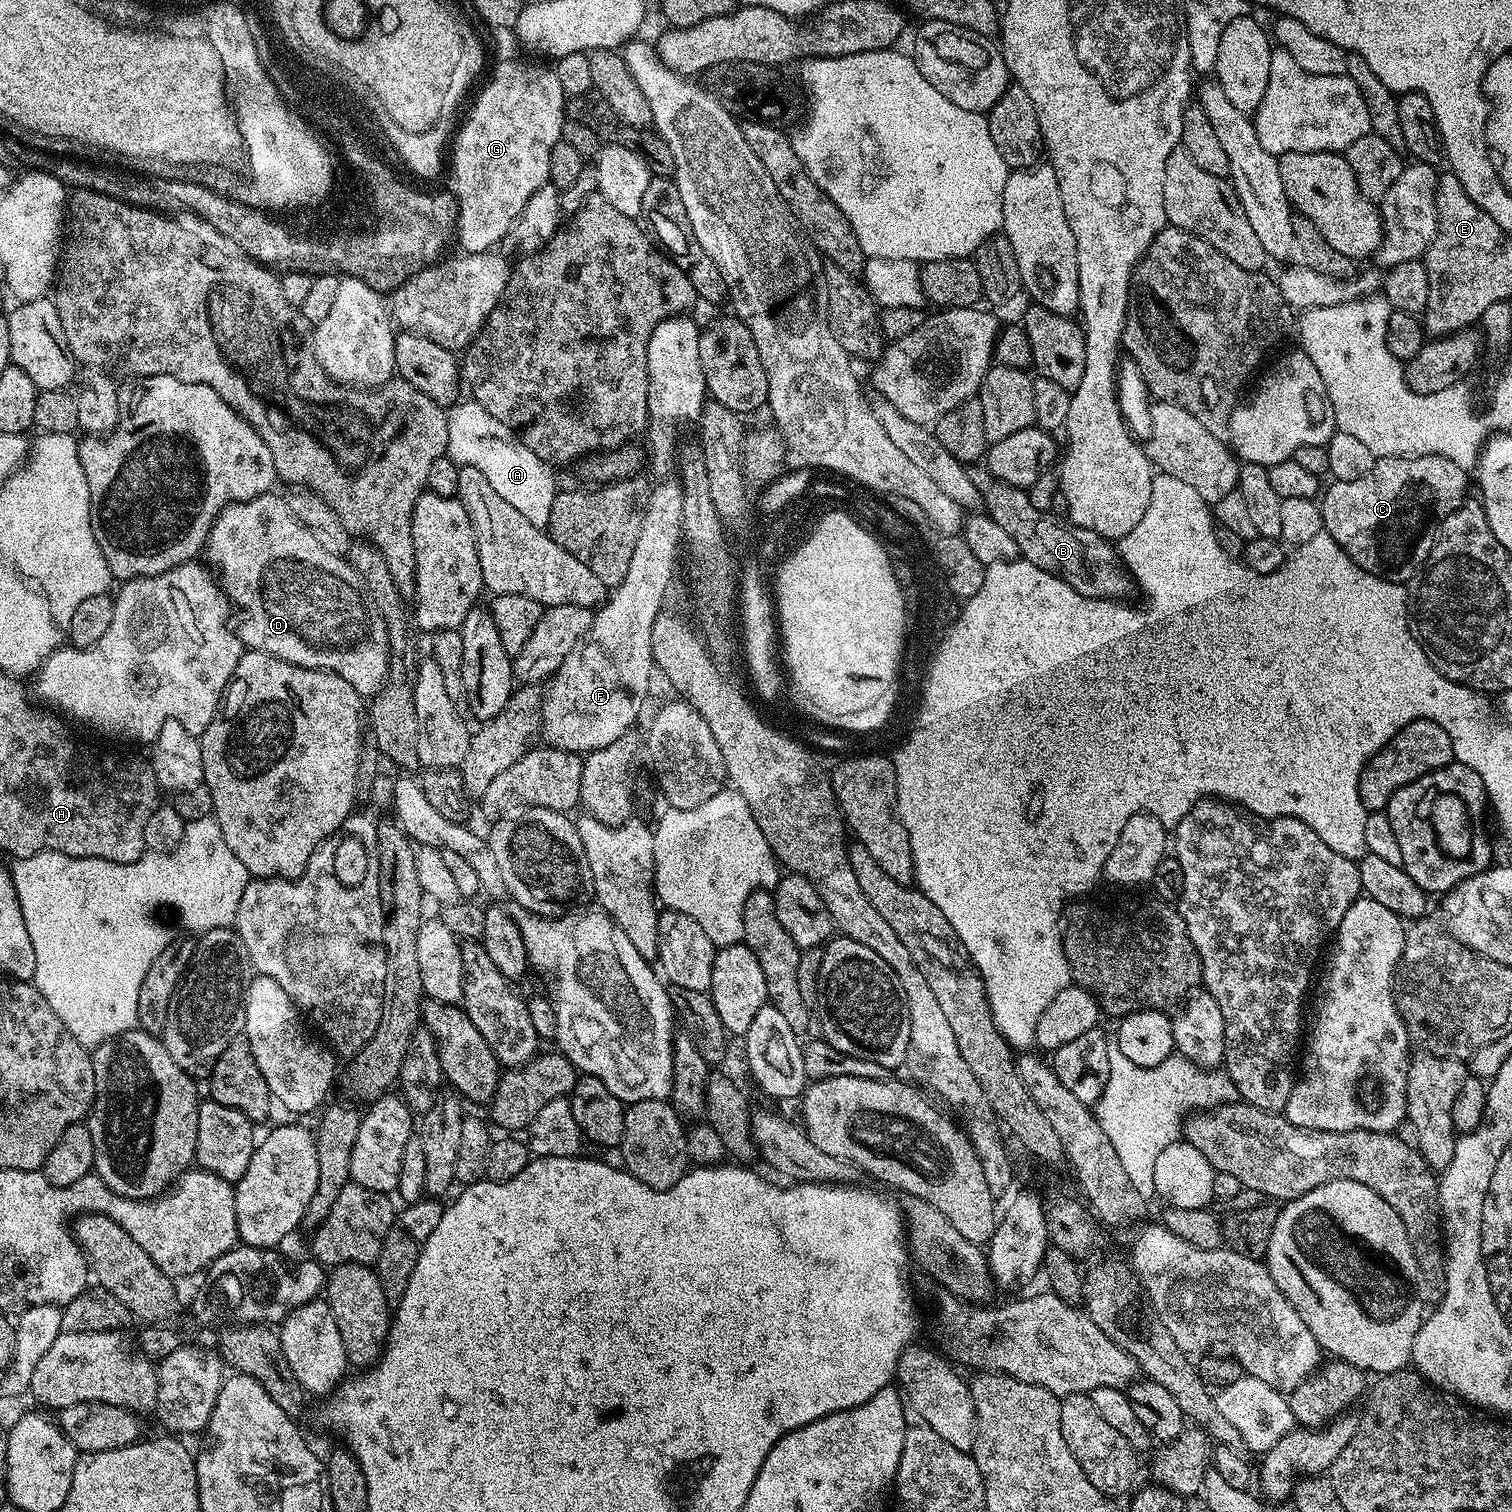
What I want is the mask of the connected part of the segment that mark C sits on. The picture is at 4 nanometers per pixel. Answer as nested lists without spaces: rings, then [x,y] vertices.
[[[1381,456],[1377,459],[1374,470],[1370,470],[1370,474],[1366,474],[1363,478],[1354,478],[1354,482],[1332,480],[1329,483],[1329,488],[1327,485],[1323,489],[1318,503],[1320,505],[1320,513],[1324,519],[1324,531],[1334,538],[1334,542],[1338,542],[1338,546],[1342,546],[1342,550],[1346,550],[1346,554],[1362,570],[1366,570],[1383,580],[1389,580],[1395,584],[1404,584],[1411,581],[1419,573],[1420,569],[1424,567],[1436,537],[1440,534],[1440,528],[1446,522],[1446,518],[1450,518],[1450,514],[1454,514],[1454,510],[1458,510],[1460,503],[1469,495],[1468,480],[1470,484],[1470,476],[1466,469],[1458,466],[1458,462],[1450,462],[1450,458],[1442,458],[1441,456]]]

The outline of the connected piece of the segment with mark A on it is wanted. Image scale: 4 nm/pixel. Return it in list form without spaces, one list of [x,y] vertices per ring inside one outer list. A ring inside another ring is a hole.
[[[460,402],[448,412],[448,439],[447,455],[456,463],[466,468],[482,470],[486,482],[494,486],[497,494],[510,502],[514,510],[526,514],[529,522],[534,526],[547,529],[550,522],[550,506],[554,506],[554,498],[558,491],[556,476],[553,465],[547,464],[534,450],[530,450],[518,437],[516,433],[494,414],[490,414],[484,407],[475,402]]]

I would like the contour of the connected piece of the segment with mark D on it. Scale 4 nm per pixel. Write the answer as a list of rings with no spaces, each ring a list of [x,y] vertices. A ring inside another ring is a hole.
[[[276,495],[226,505],[208,535],[207,563],[216,564],[214,572],[224,595],[235,607],[236,604],[240,607],[240,613],[234,616],[234,631],[245,649],[265,652],[316,674],[331,674],[343,683],[345,680],[358,695],[371,698],[388,678],[386,622],[347,559],[341,553],[339,556],[331,552],[317,533],[302,526],[302,522],[290,514],[287,499]]]

